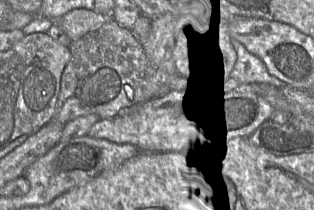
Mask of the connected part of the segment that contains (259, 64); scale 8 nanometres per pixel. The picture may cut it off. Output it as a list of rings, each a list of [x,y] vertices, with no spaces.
[[[237,38],[237,49],[239,53],[239,63],[236,68],[238,74],[245,82],[267,83],[280,88],[286,83],[271,75],[263,61],[256,55],[249,52],[247,47],[240,43]]]

